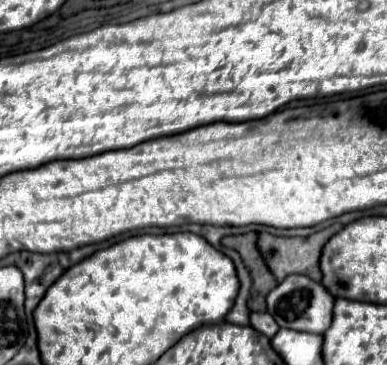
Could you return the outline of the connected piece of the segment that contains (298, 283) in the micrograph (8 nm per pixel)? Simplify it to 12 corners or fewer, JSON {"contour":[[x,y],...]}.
{"contour":[[292,274],[268,294],[278,326],[324,334],[336,298]]}

